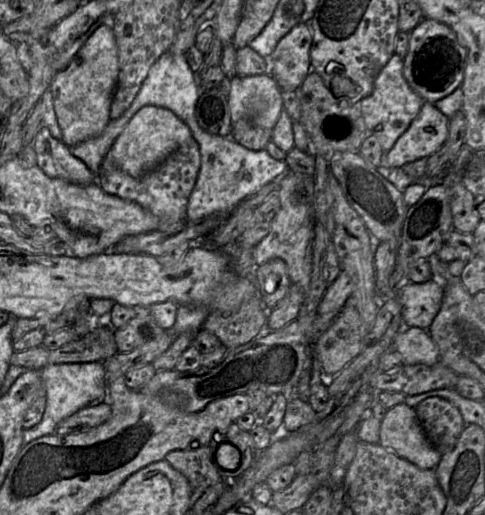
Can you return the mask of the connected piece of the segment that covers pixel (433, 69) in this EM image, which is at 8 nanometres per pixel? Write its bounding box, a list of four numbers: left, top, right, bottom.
[403,18,466,103]

